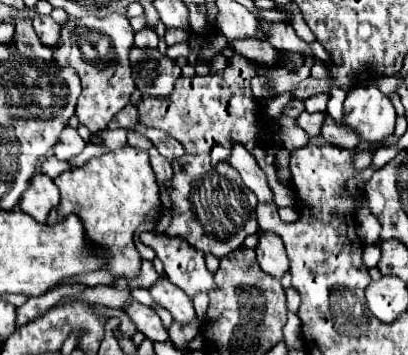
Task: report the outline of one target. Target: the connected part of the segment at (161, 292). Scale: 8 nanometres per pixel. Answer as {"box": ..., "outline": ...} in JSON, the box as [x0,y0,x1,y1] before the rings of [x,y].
{"box":[150,276,196,324],"outline":[[[162,276],[154,286],[150,286],[150,294],[160,306],[164,306],[172,314],[176,322],[190,324],[196,318],[192,300],[186,298],[186,294],[182,294],[182,290],[178,290],[172,282],[168,282],[166,276]]]}

